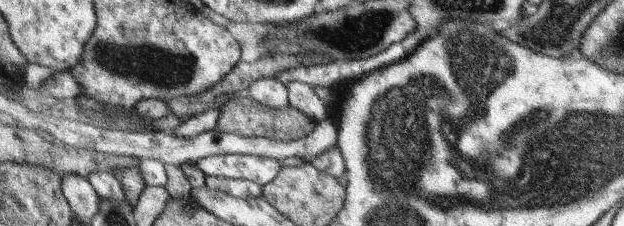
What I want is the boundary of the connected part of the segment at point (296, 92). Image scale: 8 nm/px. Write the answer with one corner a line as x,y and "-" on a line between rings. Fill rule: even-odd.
291,81
287,83
288,99
291,107
306,113
317,122
321,118
331,116
331,113
325,110
323,102
315,95
315,87
307,85
307,83
299,83
299,81

